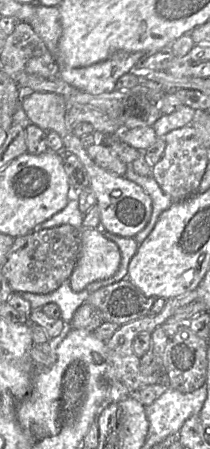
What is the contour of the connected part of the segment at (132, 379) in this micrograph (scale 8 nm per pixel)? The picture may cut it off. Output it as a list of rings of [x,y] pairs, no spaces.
[[[146,315],[120,325],[112,337],[105,342],[107,363],[105,378],[108,382],[119,381],[132,392],[138,391],[146,385],[164,381],[163,374],[160,372],[150,375],[143,374],[140,370],[140,358],[132,349],[133,339],[139,333],[152,333],[158,327],[155,319],[155,316]]]

